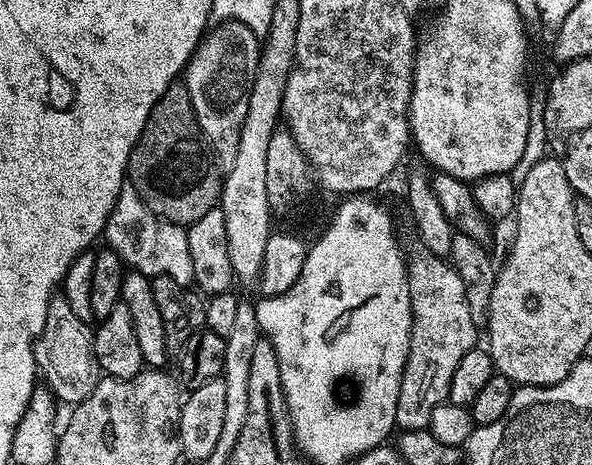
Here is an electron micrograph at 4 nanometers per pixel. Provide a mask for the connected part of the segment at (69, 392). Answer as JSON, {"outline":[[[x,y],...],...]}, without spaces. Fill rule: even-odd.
{"outline":[[[56,294],[49,301],[45,326],[35,341],[35,367],[38,375],[60,405],[80,404],[94,390],[97,383],[95,362],[95,337],[92,325],[87,325],[82,315],[73,310],[71,301]]]}

